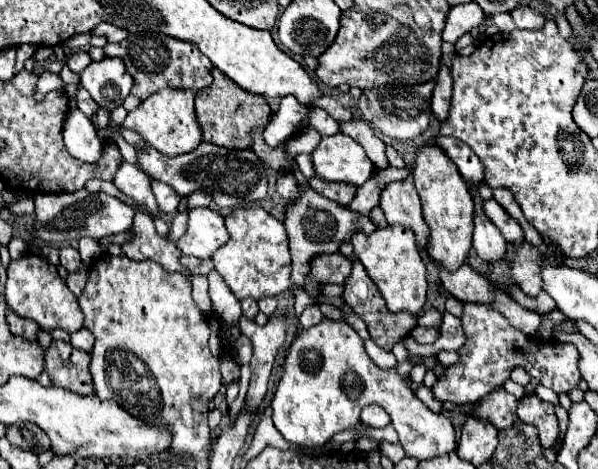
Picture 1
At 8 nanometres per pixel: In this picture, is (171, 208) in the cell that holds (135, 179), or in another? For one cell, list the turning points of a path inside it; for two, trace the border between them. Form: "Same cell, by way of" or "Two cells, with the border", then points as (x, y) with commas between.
Two cells, with the border (151, 179), (151, 190), (154, 192), (155, 200), (157, 201), (157, 206), (159, 207), (161, 215)

